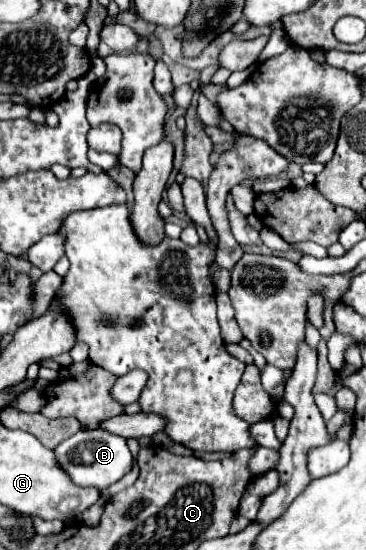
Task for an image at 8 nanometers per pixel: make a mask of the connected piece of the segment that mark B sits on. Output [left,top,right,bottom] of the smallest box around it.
[54,429,132,491]

